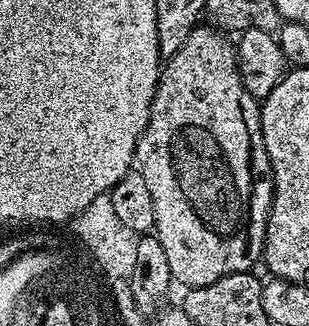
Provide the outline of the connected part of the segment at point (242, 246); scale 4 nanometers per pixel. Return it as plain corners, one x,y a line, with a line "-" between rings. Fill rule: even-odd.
214,26
209,27
194,28
192,34
188,34
188,38
184,41
184,46
180,46
180,50
176,50
176,54
169,56
163,63
158,77
158,85
154,91
154,101
150,107
148,126
143,130
136,149
137,167
141,171
149,192
152,193
153,235
158,237
160,245
164,248
173,283
178,286
183,284
183,289
186,290
203,288
228,274
251,271
255,267
253,264
259,263
262,248
266,244
268,214
270,213
270,203
274,197
274,175
260,126
260,114
262,113
260,102
252,94
248,94
248,90
240,78
238,50
235,41
225,31

